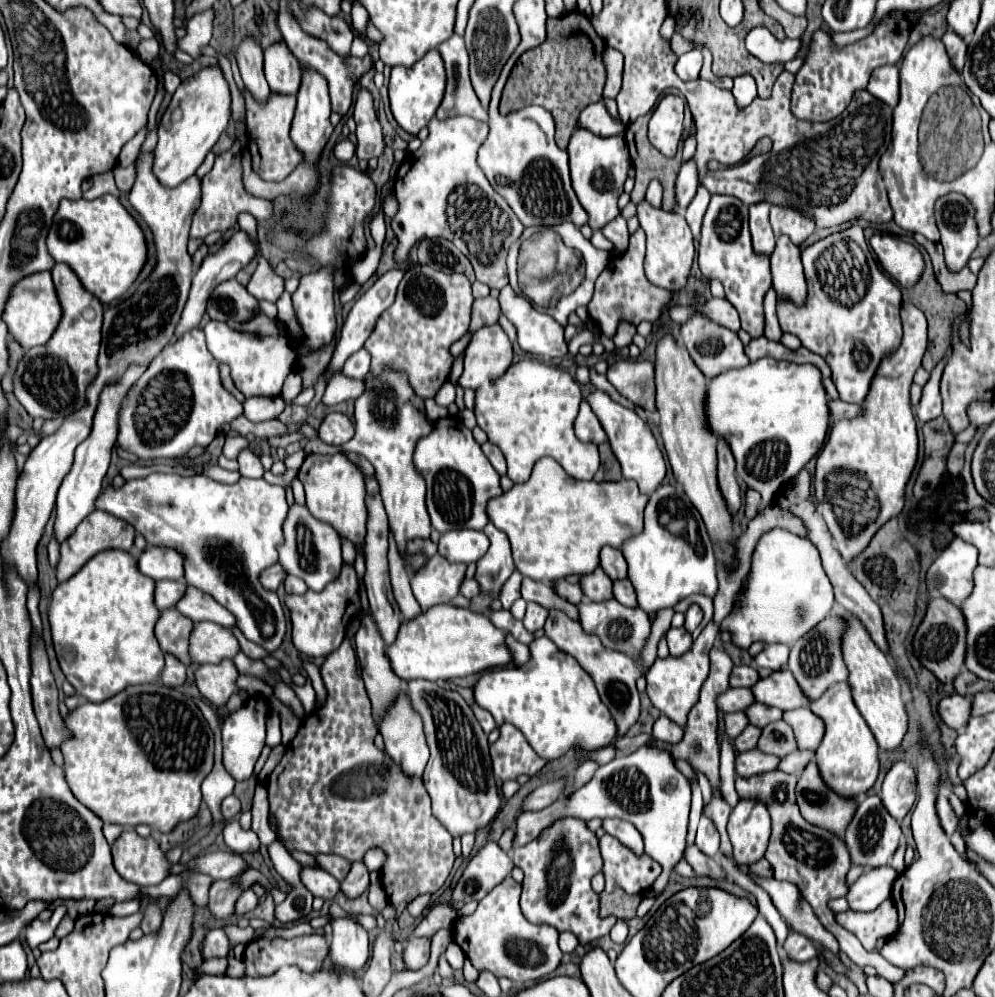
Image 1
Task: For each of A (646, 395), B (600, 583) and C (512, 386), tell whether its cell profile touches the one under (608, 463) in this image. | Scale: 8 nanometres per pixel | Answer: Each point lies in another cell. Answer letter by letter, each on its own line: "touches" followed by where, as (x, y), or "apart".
A: apart
B: apart
C: touches (599, 462)

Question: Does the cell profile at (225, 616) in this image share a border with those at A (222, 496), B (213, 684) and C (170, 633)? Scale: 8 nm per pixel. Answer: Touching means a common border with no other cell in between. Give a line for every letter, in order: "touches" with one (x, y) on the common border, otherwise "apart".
A: touches (217, 601)
B: apart
C: touches (184, 615)

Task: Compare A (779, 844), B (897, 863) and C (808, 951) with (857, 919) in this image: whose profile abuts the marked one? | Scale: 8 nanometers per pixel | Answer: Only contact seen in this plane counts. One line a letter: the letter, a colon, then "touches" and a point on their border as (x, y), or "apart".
A: touches (852, 934)
B: apart
C: apart

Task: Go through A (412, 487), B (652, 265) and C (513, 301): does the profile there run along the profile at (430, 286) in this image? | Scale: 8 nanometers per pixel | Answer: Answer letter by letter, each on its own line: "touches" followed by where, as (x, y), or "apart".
A: touches (405, 373)
B: apart
C: apart

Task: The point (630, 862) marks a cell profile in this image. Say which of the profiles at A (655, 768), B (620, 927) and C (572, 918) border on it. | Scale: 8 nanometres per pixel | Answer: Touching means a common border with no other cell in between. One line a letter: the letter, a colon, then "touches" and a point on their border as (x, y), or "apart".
A: touches (654, 860)
B: apart
C: touches (601, 855)

